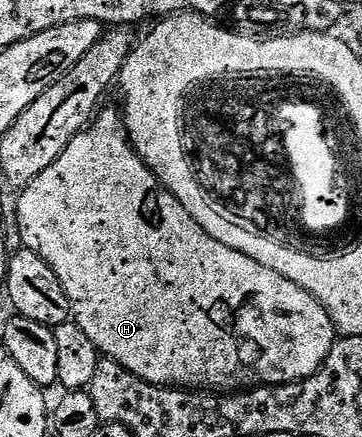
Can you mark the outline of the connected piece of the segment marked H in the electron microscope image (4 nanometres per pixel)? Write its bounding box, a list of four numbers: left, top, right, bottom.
[19,107,337,394]

